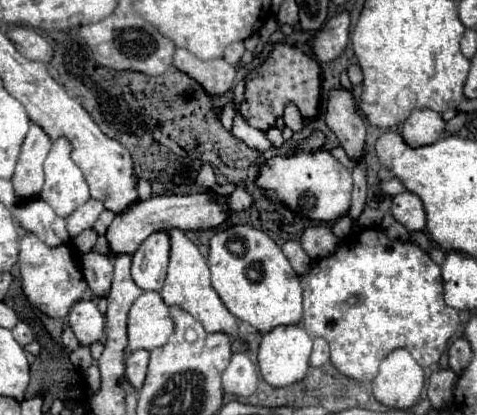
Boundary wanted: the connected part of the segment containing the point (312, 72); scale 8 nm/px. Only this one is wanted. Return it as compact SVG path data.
M278 43L270 51L270 55L250 73L246 73L246 93L244 101L240 103L240 115L246 119L248 125L268 131L276 127L276 119L284 115L284 107L294 103L304 119L312 119L318 115L318 101L320 101L320 63L310 57L308 53L300 51L294 45Z

